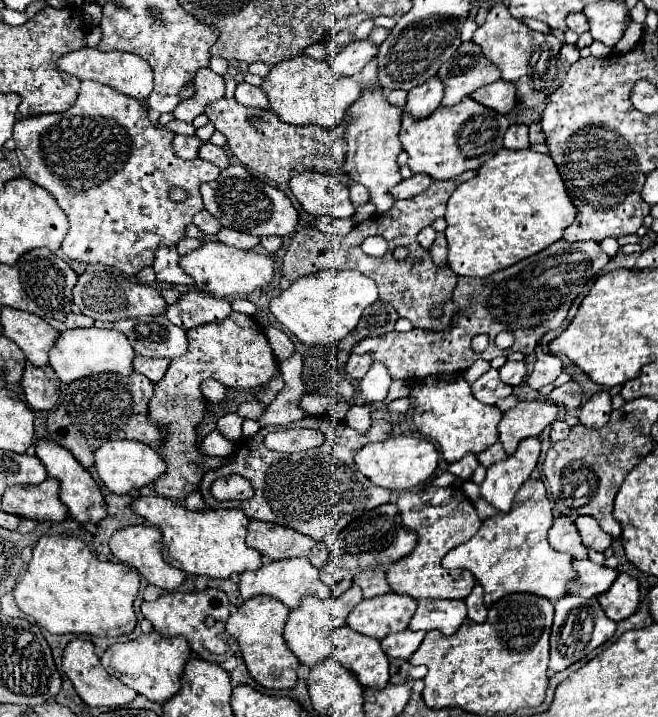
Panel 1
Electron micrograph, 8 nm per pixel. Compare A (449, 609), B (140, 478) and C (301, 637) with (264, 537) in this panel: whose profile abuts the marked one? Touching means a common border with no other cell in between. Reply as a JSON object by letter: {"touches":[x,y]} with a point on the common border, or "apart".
{"A":"apart","B":"apart","C":"apart"}

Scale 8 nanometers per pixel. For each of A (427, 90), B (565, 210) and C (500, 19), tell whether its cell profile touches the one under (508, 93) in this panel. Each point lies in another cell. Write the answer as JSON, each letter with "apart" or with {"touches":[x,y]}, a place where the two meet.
{"A":"apart","B":"apart","C":{"touches":[515,88]}}

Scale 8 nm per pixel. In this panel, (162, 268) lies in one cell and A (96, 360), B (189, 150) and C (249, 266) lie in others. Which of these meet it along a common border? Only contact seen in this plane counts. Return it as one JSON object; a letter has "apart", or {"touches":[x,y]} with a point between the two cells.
{"A":"apart","B":"apart","C":{"touches":[186,271]}}

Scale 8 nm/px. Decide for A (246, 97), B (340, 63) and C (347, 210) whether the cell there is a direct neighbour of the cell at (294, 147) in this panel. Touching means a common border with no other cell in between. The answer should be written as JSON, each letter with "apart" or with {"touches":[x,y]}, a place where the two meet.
{"A":{"touches":[250,106]},"B":"apart","C":{"touches":[307,171]}}

